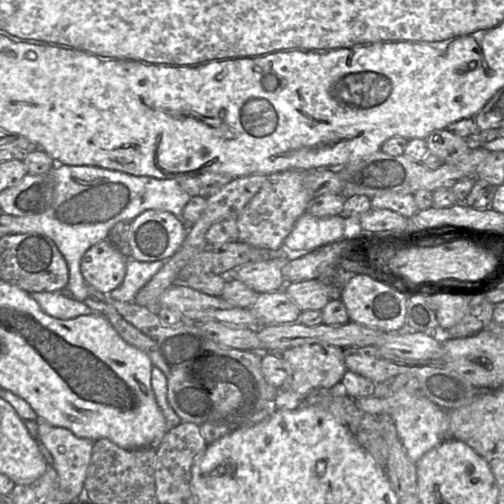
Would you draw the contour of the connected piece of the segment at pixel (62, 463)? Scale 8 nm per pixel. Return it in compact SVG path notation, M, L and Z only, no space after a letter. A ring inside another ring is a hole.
M39 419L37 440L52 457L52 467L58 477L59 488L78 499L84 491L84 482L95 441L78 438L70 431L54 427Z

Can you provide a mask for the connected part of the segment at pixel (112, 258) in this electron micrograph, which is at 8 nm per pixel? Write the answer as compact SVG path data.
M105 239L84 253L80 271L89 286L107 294L122 283L127 260L127 257Z

